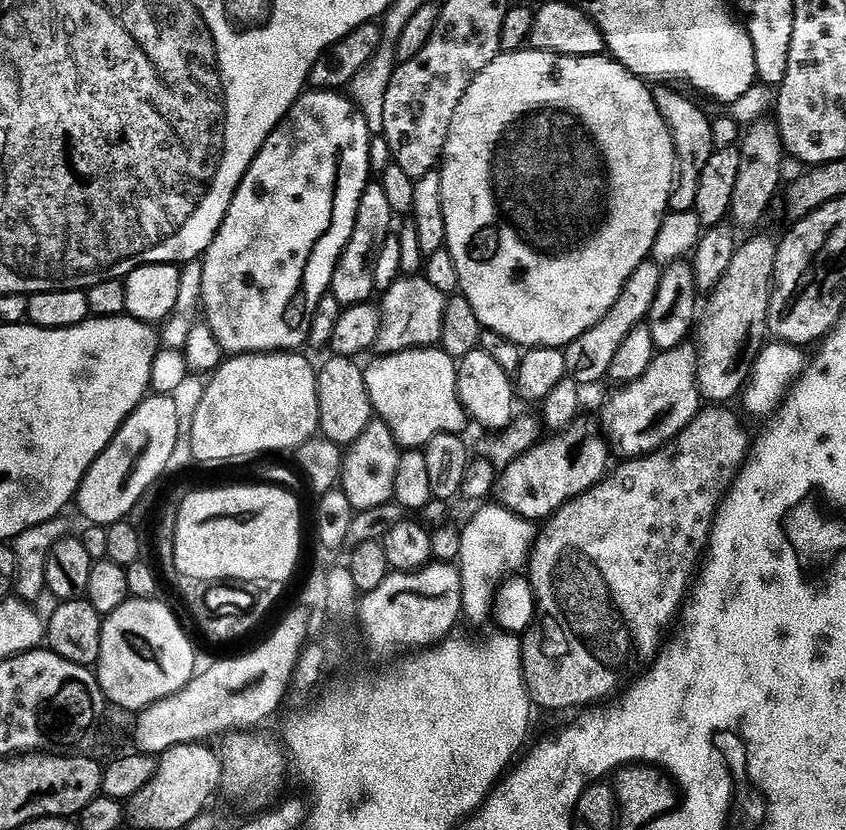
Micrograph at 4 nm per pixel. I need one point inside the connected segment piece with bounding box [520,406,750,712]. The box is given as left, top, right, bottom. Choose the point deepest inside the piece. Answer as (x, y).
(610, 569)

